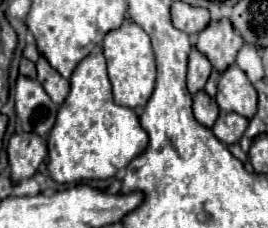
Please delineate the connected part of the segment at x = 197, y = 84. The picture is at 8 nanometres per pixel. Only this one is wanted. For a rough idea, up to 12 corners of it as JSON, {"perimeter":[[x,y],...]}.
{"perimeter":[[192,49],[188,59],[188,91],[192,97],[204,89],[210,61]]}

